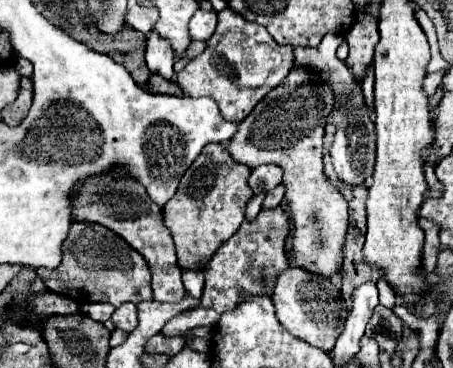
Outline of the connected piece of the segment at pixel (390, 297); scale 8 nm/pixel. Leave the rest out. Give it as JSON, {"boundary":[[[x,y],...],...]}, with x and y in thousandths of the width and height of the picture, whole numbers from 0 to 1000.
{"boundary":[[[834,742],[830,753],[830,780],[839,791],[839,829],[857,834],[857,840],[870,840],[874,829],[874,802],[870,802],[870,785],[857,774],[857,764]]]}

